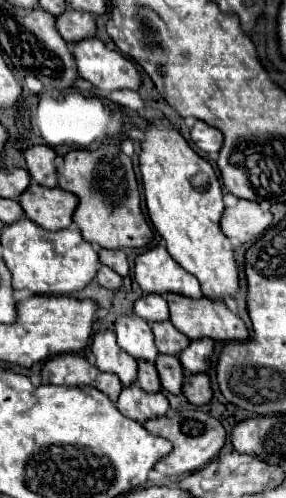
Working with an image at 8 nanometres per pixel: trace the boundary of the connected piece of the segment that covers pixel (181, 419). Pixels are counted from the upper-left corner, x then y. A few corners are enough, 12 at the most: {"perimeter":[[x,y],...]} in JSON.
{"perimeter":[[169,411],[145,429],[173,443],[155,471],[173,479],[205,467],[227,441],[207,411]]}

